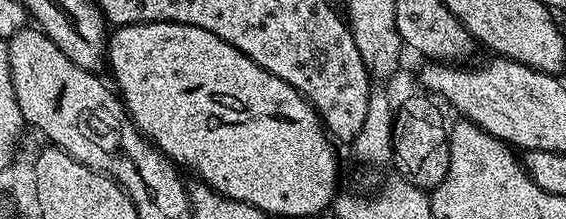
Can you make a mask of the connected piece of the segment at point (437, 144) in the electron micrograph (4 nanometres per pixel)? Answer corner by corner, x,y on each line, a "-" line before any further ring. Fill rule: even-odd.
411,96
401,104
398,103
392,124
391,162
402,179
417,188
432,190
446,176
450,152
447,123
445,124
440,110
433,104
435,102
430,97
427,98

